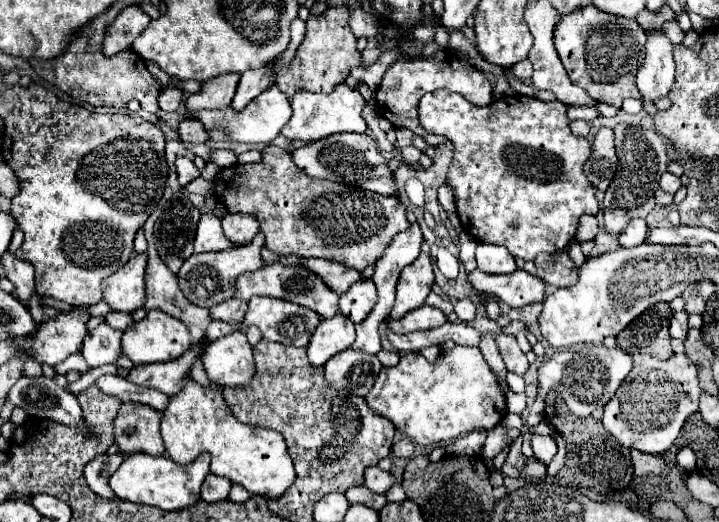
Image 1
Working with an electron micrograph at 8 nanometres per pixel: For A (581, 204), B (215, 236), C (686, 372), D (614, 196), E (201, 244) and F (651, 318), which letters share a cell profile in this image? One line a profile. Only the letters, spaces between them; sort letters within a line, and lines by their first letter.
A
B E
C
D
F

